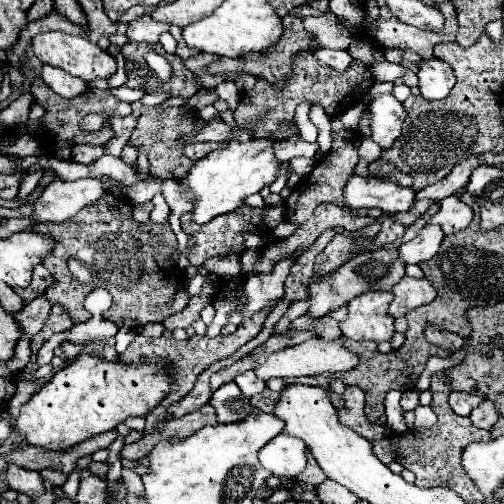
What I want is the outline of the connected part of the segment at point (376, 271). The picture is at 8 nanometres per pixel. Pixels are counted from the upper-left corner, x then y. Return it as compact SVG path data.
M380 248L374 252L364 252L354 256L354 260L348 260L342 268L338 268L336 272L332 272L330 276L326 276L320 282L310 282L310 310L308 314L314 318L320 318L336 308L340 308L342 304L350 302L352 298L370 292L370 290L392 290L392 286L396 282L402 280L404 276L404 266L402 258L398 256L396 248Z

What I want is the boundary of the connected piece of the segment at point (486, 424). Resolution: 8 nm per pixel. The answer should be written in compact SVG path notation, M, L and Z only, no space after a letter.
M484 400L478 408L472 410L470 414L470 420L476 428L482 428L482 430L490 430L494 426L494 422L498 420L498 412L494 408L494 404L490 400Z

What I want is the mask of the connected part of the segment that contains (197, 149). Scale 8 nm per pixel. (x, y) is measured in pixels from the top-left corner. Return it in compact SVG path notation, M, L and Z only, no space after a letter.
M200 142L200 144L188 144L184 148L184 154L190 158L190 160L200 160L202 156L206 156L208 152L212 150L218 150L220 144L214 144L214 142Z

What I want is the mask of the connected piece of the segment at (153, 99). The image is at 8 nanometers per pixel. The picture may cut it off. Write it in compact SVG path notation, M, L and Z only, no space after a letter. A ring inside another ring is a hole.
M157 90L153 93L145 94L141 101L146 106L157 106L166 101L169 97L169 92Z

